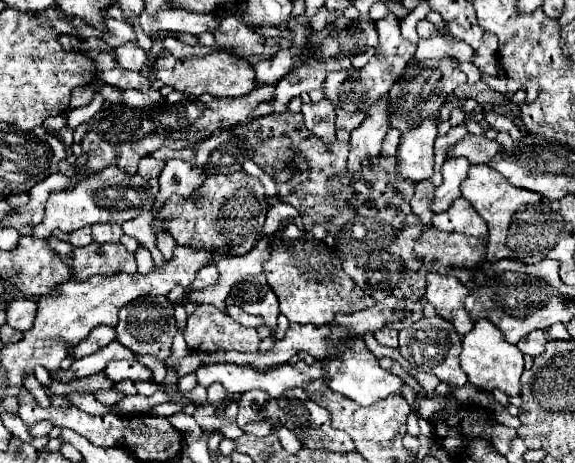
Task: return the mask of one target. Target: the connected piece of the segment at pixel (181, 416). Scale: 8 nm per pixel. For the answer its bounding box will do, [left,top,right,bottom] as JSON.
[167,412,203,438]

